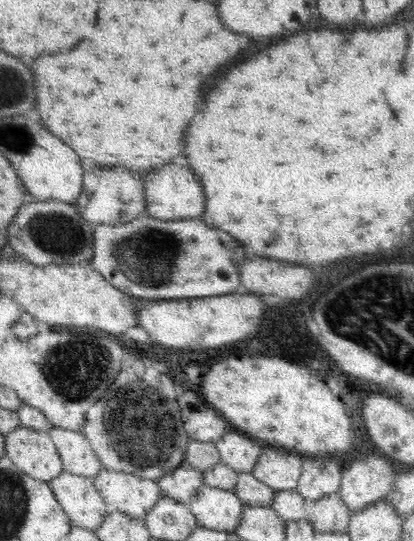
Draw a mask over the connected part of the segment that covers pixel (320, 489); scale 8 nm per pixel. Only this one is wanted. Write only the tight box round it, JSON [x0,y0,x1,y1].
[296,455,343,500]

